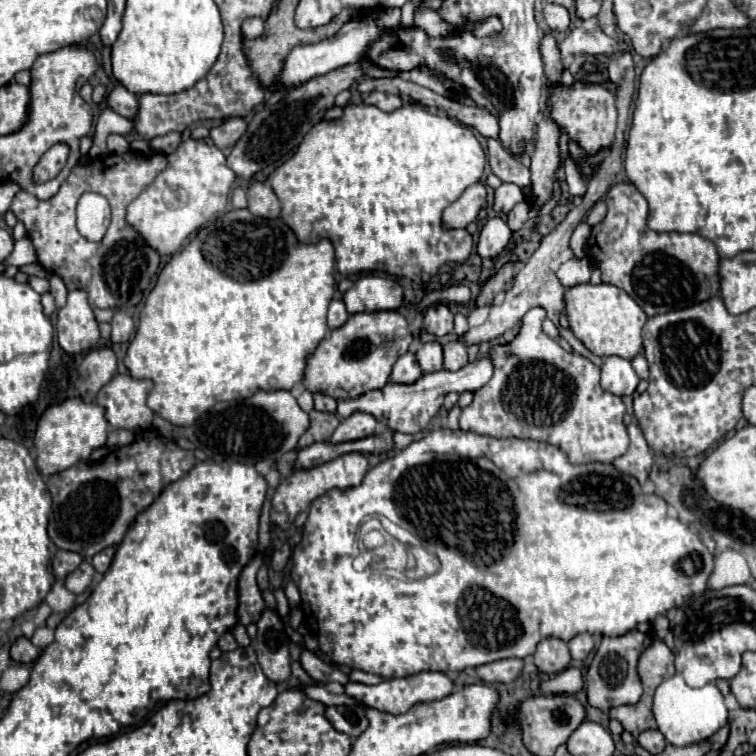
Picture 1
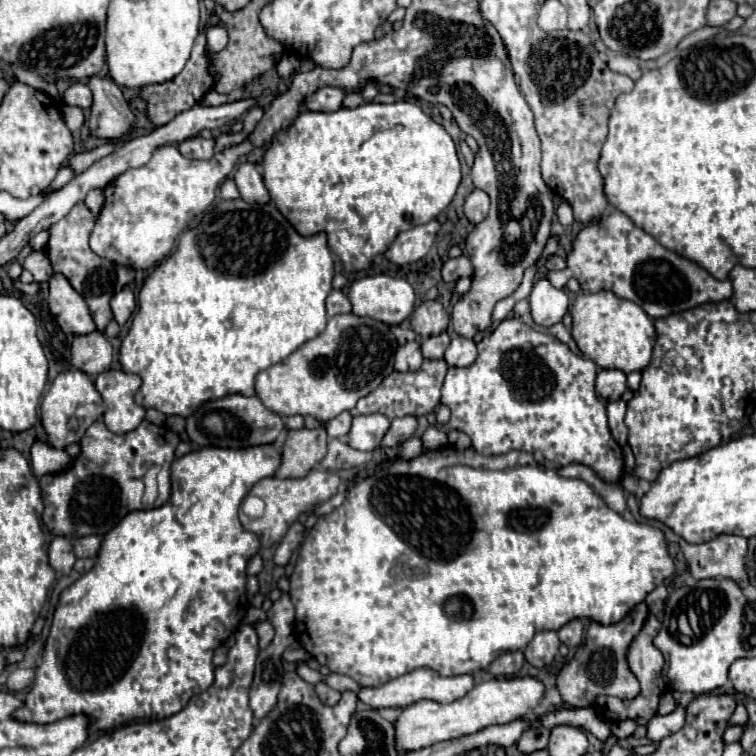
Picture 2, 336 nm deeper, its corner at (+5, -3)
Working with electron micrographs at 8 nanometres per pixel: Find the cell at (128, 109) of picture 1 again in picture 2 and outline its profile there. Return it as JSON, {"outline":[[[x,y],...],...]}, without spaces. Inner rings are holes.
{"outline":[[[75,82],[71,84],[65,92],[63,92],[63,102],[67,106],[79,106],[81,110],[87,110],[91,106],[91,90],[83,84],[83,82]]]}

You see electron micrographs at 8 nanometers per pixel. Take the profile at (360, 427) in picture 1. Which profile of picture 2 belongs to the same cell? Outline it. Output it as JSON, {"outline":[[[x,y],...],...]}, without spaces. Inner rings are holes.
{"outline":[[[383,414],[355,416],[349,432],[349,444],[357,450],[379,450],[385,432],[389,430],[391,420]]]}

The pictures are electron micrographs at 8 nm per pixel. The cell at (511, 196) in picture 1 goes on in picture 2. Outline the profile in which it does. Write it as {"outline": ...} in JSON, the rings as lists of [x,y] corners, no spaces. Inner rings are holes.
{"outline":[[[473,190],[467,200],[465,200],[465,216],[473,222],[479,224],[489,212],[489,196],[483,190]]]}

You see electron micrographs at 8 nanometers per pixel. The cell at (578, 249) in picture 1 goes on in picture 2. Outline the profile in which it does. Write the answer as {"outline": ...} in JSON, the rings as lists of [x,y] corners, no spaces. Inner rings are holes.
{"outline":[[[539,280],[533,286],[529,304],[531,304],[531,316],[533,316],[535,324],[553,326],[553,324],[561,322],[561,318],[565,316],[569,298],[563,290],[553,288],[547,280]]]}

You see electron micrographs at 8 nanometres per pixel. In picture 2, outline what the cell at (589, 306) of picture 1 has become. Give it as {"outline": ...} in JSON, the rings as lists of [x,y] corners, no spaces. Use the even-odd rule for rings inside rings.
{"outline":[[[609,290],[583,292],[577,296],[573,308],[573,338],[589,360],[595,360],[599,368],[617,368],[625,374],[645,370],[651,362],[651,352],[657,340],[653,320],[631,300],[617,298]]]}

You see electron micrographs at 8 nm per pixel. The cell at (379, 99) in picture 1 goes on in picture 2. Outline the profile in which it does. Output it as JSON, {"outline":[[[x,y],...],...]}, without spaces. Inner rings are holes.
{"outline":[[[325,86],[307,96],[303,102],[311,111],[334,112],[342,107],[345,93],[337,87]]]}

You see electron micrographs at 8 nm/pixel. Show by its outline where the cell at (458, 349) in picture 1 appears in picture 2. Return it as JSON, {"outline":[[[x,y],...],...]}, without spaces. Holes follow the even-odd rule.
{"outline":[[[453,336],[445,352],[445,362],[449,366],[471,366],[477,358],[477,346],[473,340],[463,336]]]}

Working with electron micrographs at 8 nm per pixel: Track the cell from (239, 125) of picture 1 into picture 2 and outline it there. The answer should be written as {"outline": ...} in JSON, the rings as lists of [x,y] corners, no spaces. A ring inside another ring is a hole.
{"outline":[[[201,136],[195,138],[187,138],[181,144],[177,144],[179,152],[183,152],[183,156],[191,158],[191,160],[209,160],[213,158],[213,140],[205,140]]]}

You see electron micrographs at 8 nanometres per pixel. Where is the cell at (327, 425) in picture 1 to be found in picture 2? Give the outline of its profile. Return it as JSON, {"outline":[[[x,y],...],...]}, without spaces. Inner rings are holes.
{"outline":[[[291,430],[283,446],[283,462],[277,478],[301,478],[313,470],[327,454],[327,432],[317,430]]]}

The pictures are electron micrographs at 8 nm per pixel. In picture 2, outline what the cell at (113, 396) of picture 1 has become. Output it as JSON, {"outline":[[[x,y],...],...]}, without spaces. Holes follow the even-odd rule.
{"outline":[[[105,370],[95,378],[95,386],[105,400],[105,424],[115,434],[135,430],[145,418],[145,408],[133,402],[141,386],[139,376],[123,370]]]}

